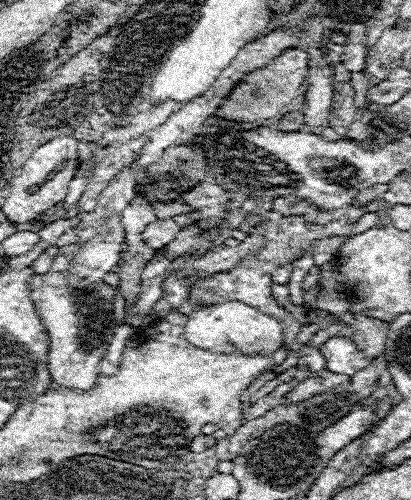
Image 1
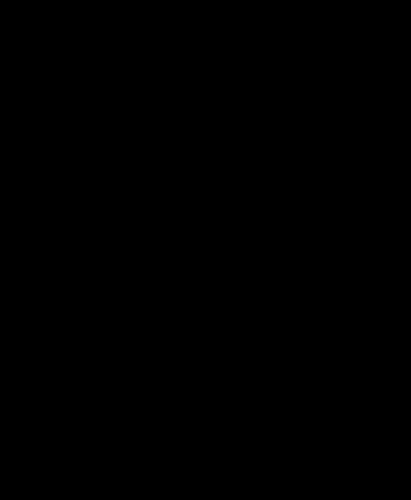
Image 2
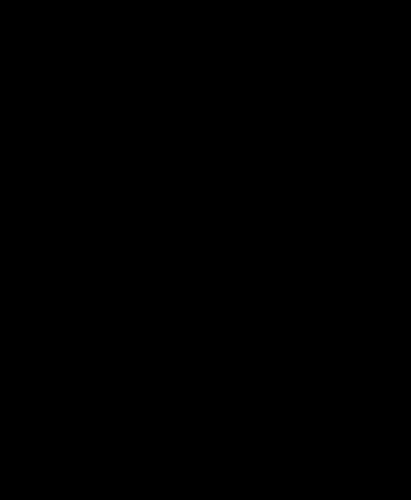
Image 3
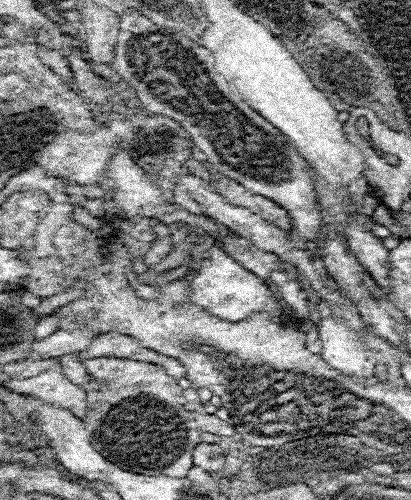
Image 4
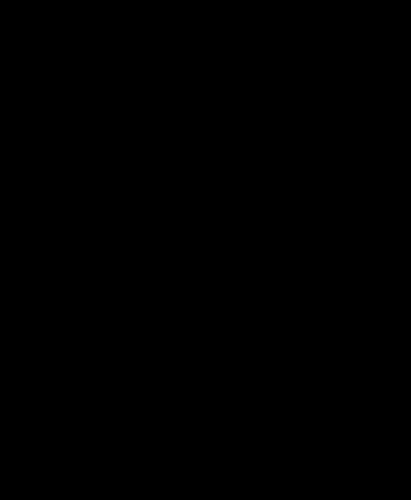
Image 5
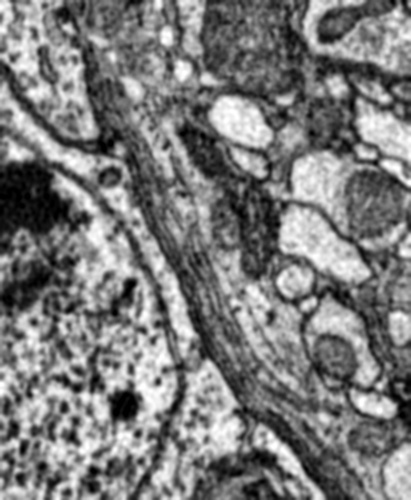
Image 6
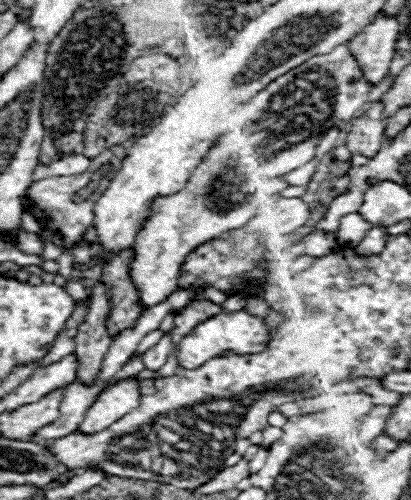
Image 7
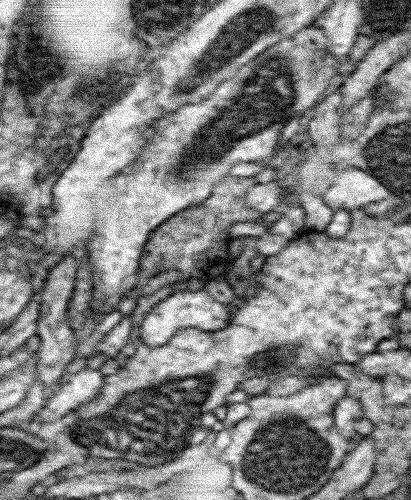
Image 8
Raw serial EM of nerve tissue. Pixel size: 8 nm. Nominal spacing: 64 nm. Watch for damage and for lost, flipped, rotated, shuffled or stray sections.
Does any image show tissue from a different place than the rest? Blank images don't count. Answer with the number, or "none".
6

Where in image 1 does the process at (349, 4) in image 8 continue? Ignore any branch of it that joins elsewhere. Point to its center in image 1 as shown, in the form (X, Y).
(319, 97)

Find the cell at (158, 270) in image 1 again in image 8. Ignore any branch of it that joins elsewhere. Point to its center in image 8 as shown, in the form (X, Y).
(114, 342)

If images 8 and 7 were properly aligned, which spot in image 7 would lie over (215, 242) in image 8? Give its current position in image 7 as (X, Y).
(255, 264)

